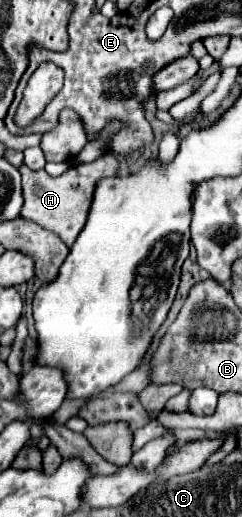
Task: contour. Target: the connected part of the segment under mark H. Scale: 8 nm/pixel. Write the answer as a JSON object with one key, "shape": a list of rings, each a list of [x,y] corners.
{"shape":[[[105,154],[91,164],[75,164],[71,170],[57,178],[49,176],[45,170],[29,170],[25,164],[19,166],[19,172],[23,176],[23,208],[19,216],[33,220],[49,232],[55,232],[67,246],[71,246],[85,226],[95,184],[101,178],[117,176],[117,160],[111,154]]]}

